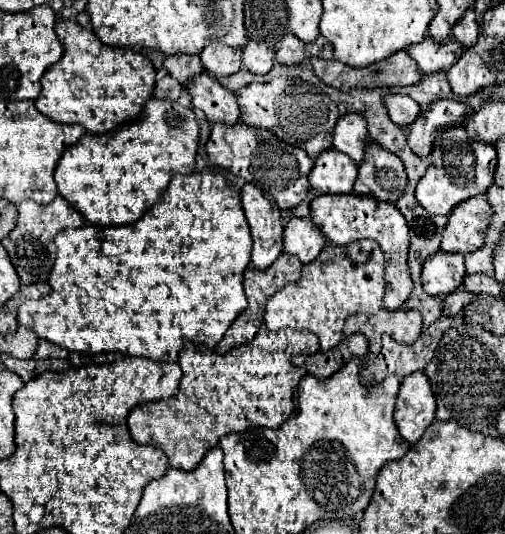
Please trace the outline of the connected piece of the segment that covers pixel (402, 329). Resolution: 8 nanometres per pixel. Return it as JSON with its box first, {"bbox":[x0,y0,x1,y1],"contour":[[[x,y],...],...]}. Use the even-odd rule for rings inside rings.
{"bbox":[356,309,422,351],"contour":[[[382,309],[380,315],[356,315],[360,321],[360,331],[370,341],[370,351],[380,351],[380,339],[382,335],[390,335],[392,339],[400,343],[414,343],[422,329],[422,315],[414,309],[398,309],[398,311],[386,311]]]}

